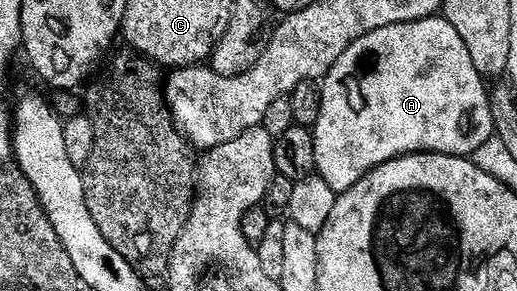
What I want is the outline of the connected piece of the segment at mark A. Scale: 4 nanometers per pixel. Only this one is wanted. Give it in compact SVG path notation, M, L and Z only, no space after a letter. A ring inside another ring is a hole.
M431 17L412 21L411 23L397 23L388 25L384 29L376 29L360 41L356 41L346 52L338 58L336 65L332 65L330 72L321 80L322 104L320 105L320 117L316 125L312 128L315 145L315 165L317 174L322 176L324 181L328 181L330 188L341 193L352 189L369 173L374 167L379 167L382 163L387 163L393 159L398 159L402 155L417 155L419 153L433 153L436 155L461 155L463 157L473 156L484 141L495 138L494 126L492 125L492 109L490 108L490 92L487 80L472 65L472 57L468 54L468 48L464 46L464 40L460 33L452 29L452 25L445 17Z

